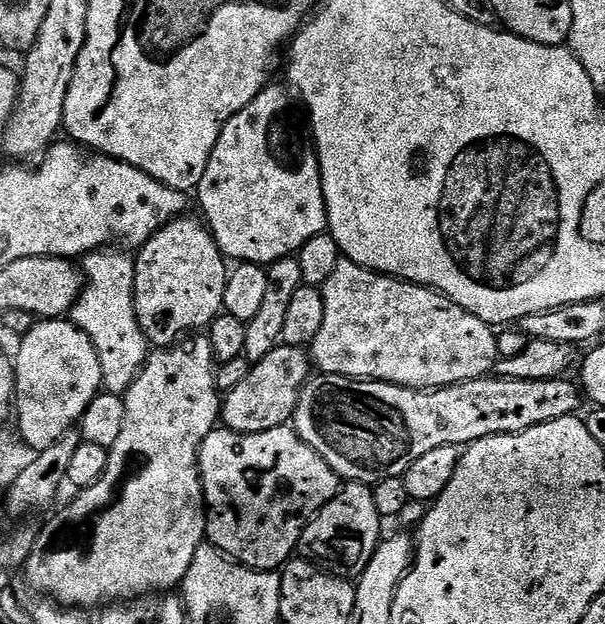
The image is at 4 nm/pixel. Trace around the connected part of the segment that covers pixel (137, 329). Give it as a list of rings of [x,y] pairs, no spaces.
[[[100,249],[92,251],[90,255],[82,256],[81,270],[86,282],[79,299],[69,312],[70,322],[75,323],[87,334],[89,341],[97,349],[97,357],[101,361],[101,377],[103,378],[103,391],[109,395],[126,395],[131,388],[131,382],[143,372],[143,365],[149,358],[149,344],[141,325],[137,321],[135,312],[135,261],[126,250],[111,251]]]

